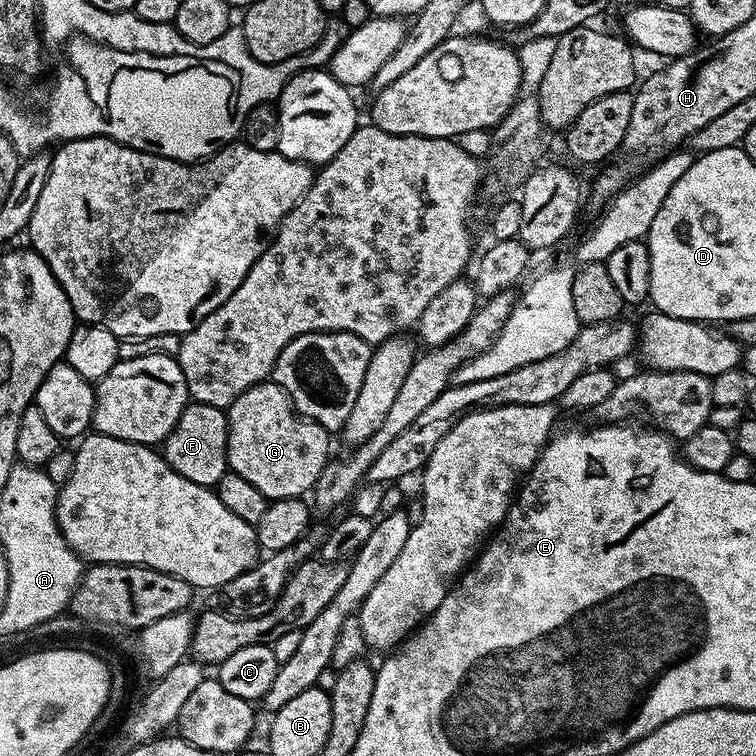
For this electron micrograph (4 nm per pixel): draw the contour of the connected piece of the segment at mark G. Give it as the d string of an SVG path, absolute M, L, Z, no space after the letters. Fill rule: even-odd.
M275 382L256 384L243 392L226 410L228 414L228 467L242 474L246 482L251 482L262 490L269 502L282 498L307 497L316 487L316 479L322 474L330 459L328 440L330 433L313 420L299 415L292 407L291 400Z

